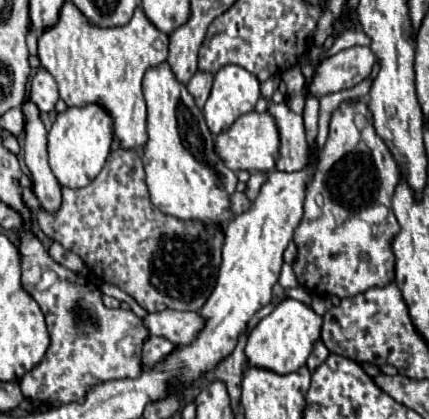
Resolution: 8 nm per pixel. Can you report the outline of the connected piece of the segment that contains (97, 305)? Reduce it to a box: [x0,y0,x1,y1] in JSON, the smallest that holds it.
[19,231,149,403]

